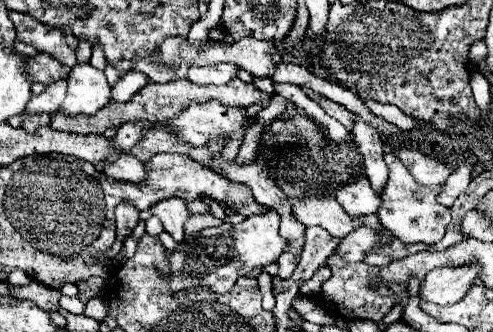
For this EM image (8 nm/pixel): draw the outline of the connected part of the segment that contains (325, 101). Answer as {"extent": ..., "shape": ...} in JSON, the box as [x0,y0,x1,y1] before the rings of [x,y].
{"extent":[303,86,353,130],"shape":[[[303,86],[303,92],[313,100],[313,102],[317,102],[329,116],[333,116],[335,120],[339,120],[347,130],[351,130],[351,126],[353,126],[353,120],[351,120],[351,116],[349,116],[349,112],[347,112],[347,108],[343,108],[341,104],[337,104],[337,102],[333,102],[333,100],[329,100],[329,98],[323,98],[321,94],[317,94],[317,92],[313,92],[311,88],[305,88]]]}

